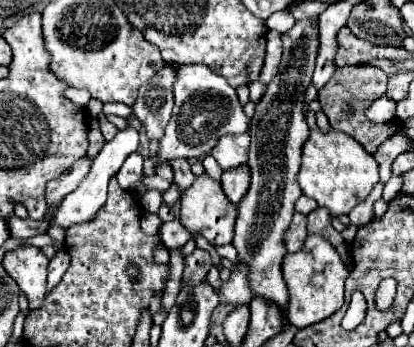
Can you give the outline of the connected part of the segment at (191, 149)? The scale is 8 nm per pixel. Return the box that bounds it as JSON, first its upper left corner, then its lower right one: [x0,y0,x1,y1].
[160,62,250,162]

